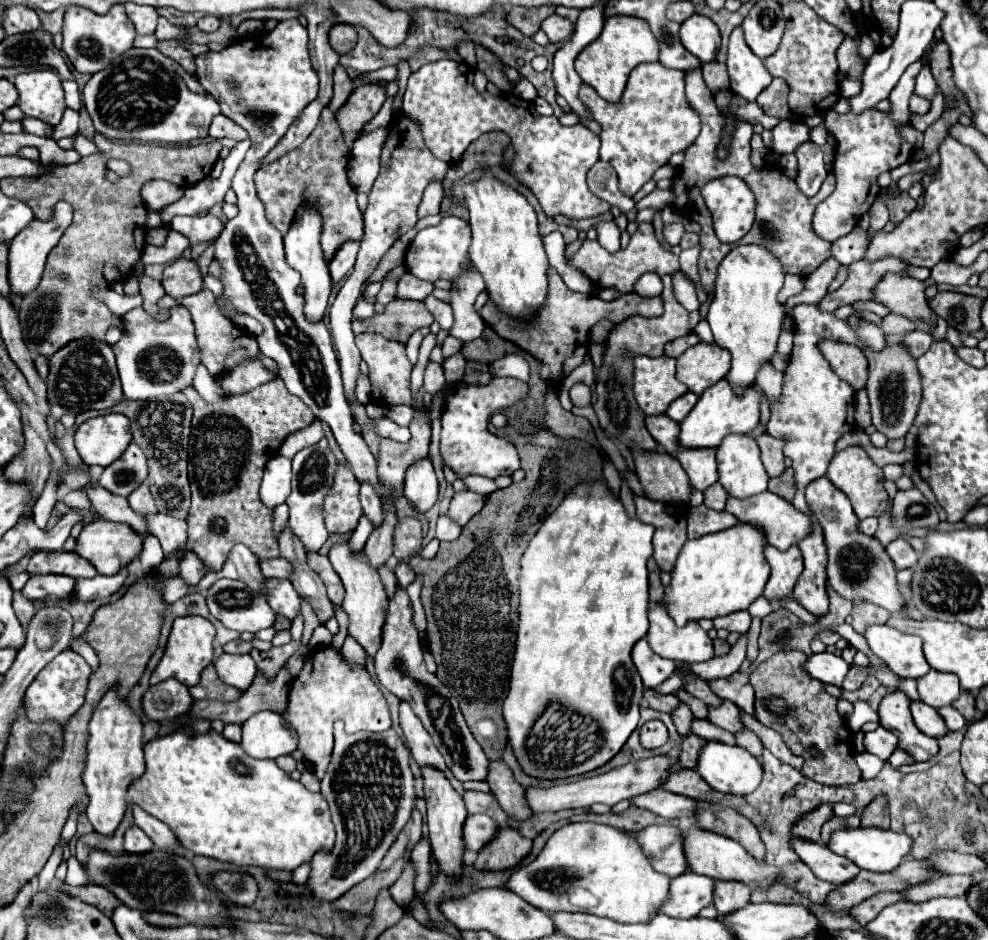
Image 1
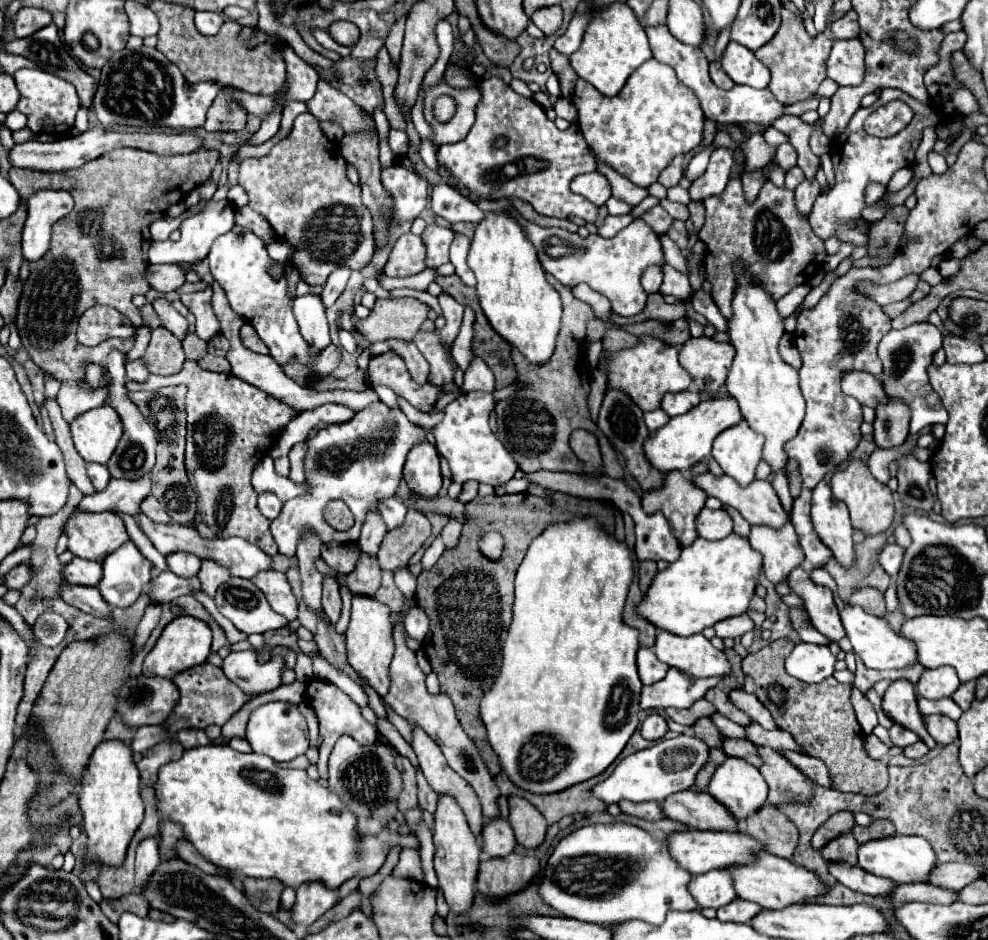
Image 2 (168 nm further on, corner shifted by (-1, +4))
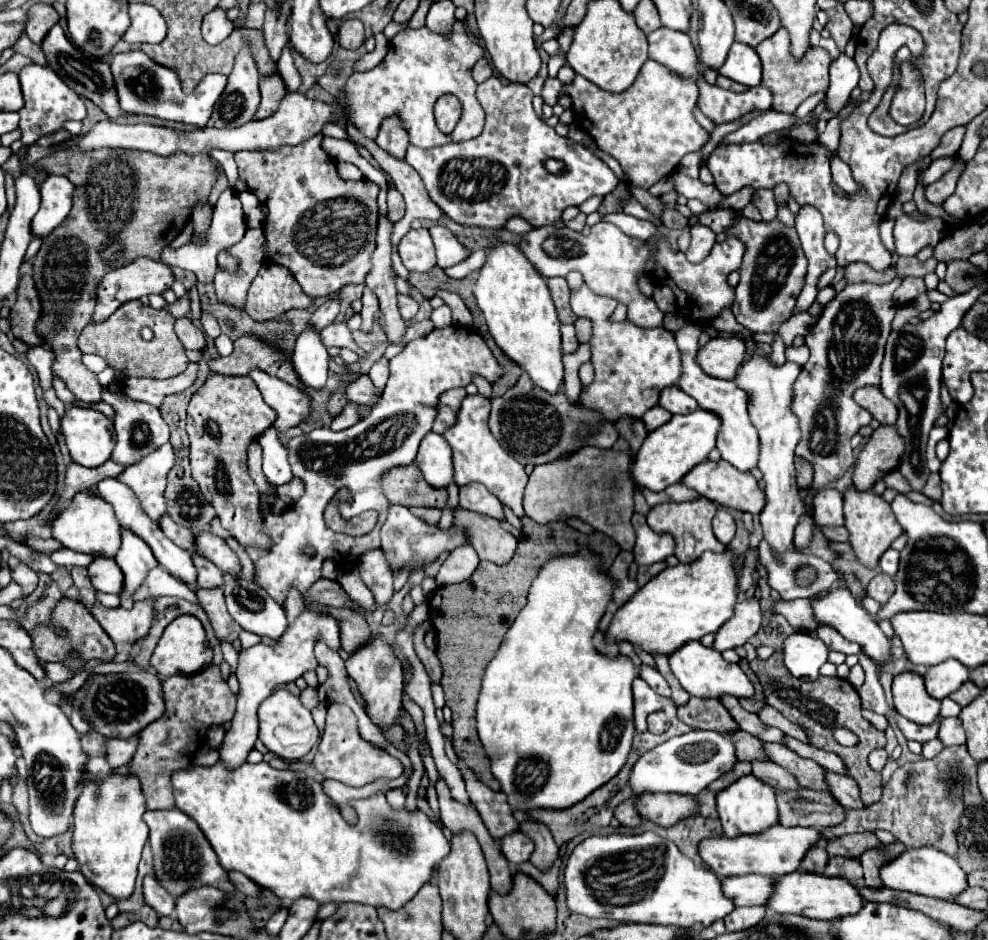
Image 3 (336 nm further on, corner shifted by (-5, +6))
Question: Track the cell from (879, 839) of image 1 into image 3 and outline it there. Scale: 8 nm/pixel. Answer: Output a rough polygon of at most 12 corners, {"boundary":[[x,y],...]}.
{"boundary":[[905,849],[879,875],[891,889],[951,899],[967,873],[939,849]]}

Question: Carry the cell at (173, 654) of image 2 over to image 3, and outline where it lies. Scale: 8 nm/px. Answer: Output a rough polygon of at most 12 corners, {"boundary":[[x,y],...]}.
{"boundary":[[197,617],[163,631],[151,667],[163,679],[197,673],[213,649]]}

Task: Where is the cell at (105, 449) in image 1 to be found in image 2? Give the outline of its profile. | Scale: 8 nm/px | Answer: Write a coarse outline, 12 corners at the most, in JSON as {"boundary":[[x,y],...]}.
{"boundary":[[109,405],[71,423],[87,463],[111,459],[123,427]]}

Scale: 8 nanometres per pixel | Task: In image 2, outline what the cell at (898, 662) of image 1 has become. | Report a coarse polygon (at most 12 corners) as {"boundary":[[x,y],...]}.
{"boundary":[[845,603],[841,623],[869,669],[917,663],[915,643]]}

